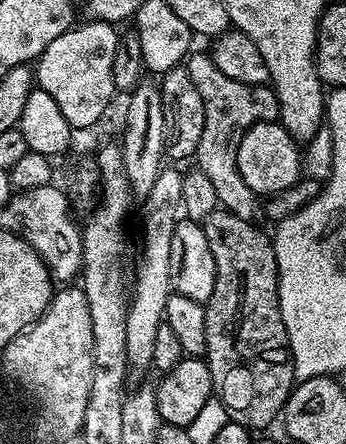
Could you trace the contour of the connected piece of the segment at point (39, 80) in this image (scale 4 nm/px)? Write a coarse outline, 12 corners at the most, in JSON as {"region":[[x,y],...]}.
{"region":[[85,21],[35,61],[35,83],[74,129],[115,96],[118,28]]}

